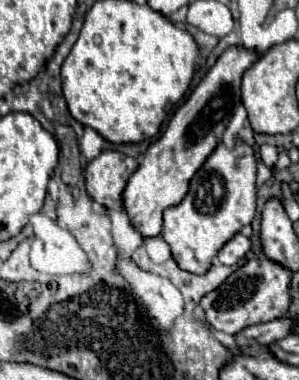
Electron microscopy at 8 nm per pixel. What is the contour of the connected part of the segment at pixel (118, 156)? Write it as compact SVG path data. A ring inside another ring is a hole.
M114 149L102 151L102 155L98 155L84 171L88 195L96 203L120 211L122 191L136 167L138 163L130 155L122 155L120 151Z

